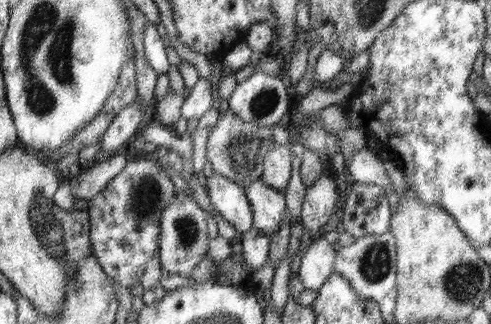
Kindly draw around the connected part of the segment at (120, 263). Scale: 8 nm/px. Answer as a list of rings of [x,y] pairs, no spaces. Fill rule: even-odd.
[[[128,159],[123,171],[114,177],[105,189],[102,189],[93,199],[88,201],[90,221],[90,238],[93,244],[92,256],[97,259],[105,274],[115,284],[131,289],[141,280],[145,271],[145,265],[155,257],[157,253],[157,241],[160,241],[160,218],[168,203],[175,200],[175,187],[169,179],[167,171],[161,167],[161,163],[151,159]]]

